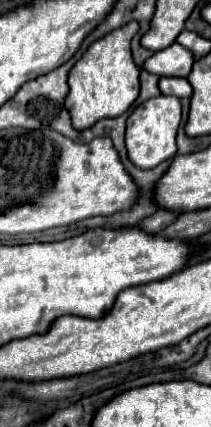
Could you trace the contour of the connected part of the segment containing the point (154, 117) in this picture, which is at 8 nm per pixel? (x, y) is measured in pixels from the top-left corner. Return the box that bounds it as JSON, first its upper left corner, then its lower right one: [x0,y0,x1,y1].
[125,95,181,169]

